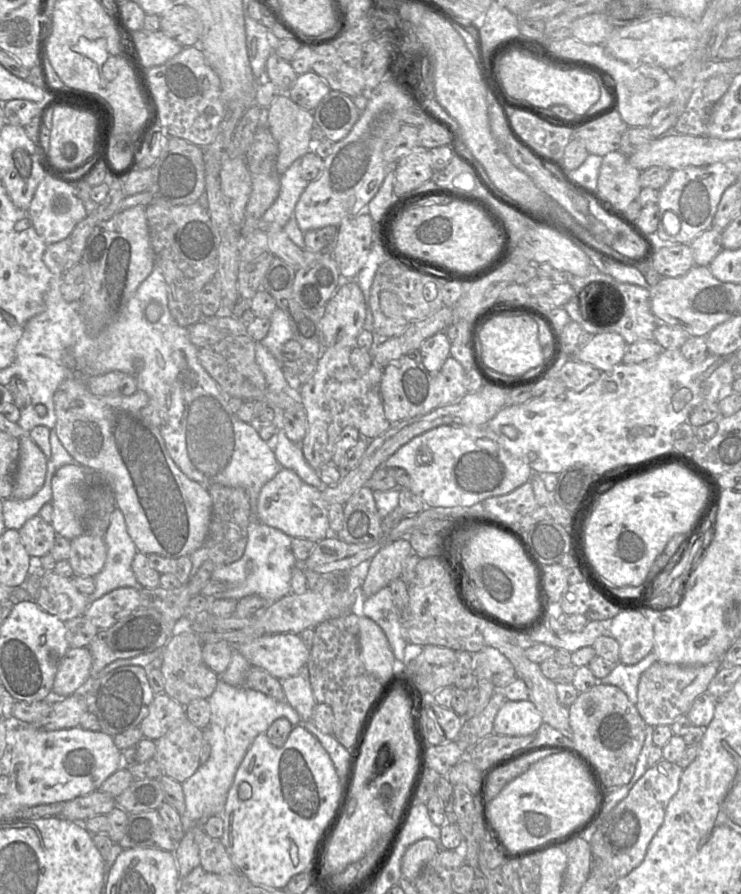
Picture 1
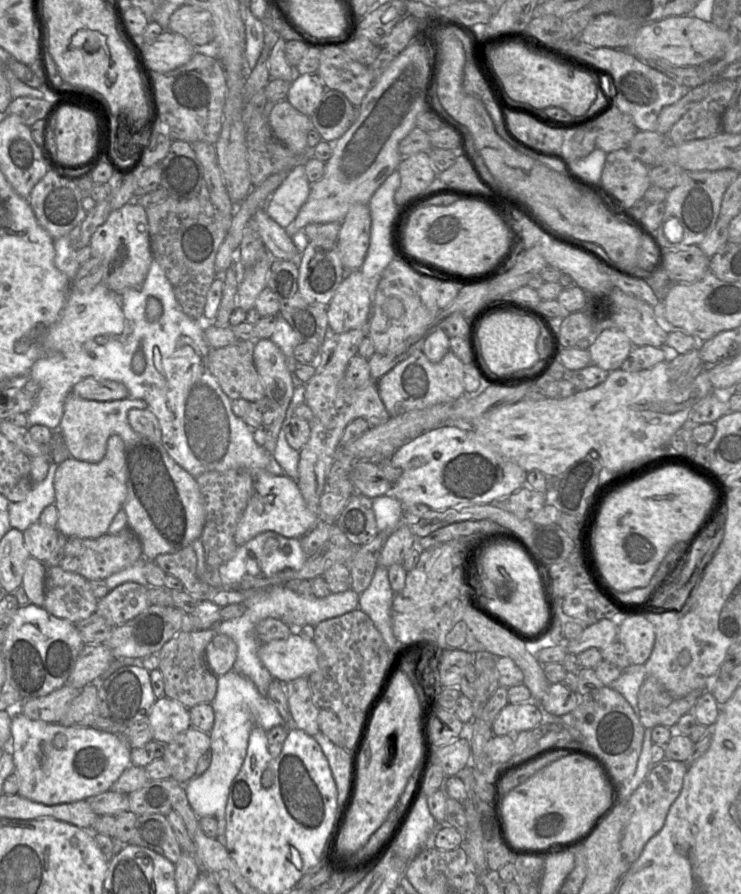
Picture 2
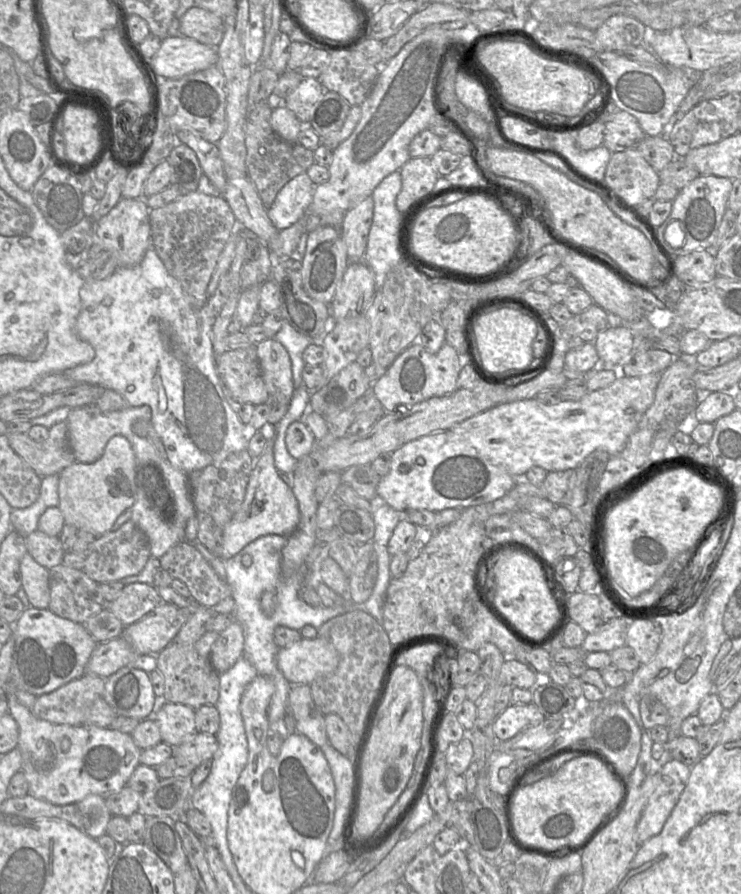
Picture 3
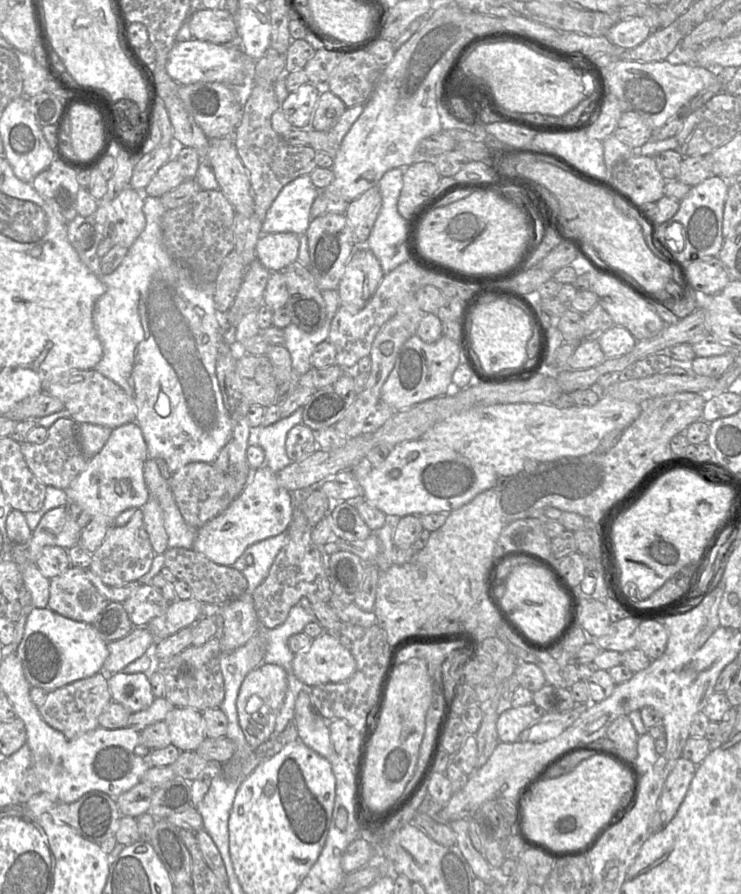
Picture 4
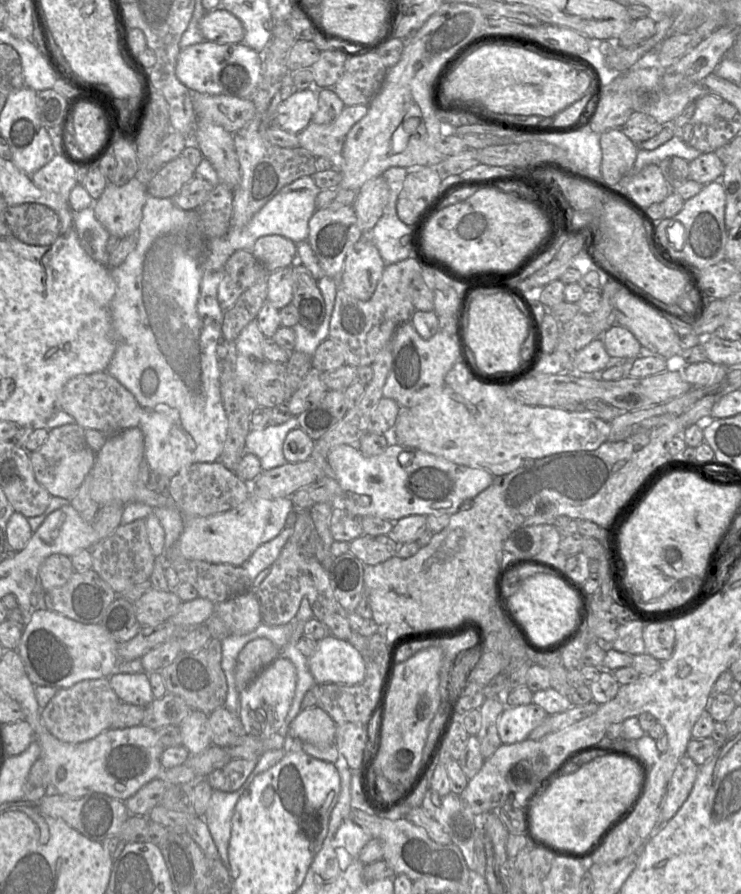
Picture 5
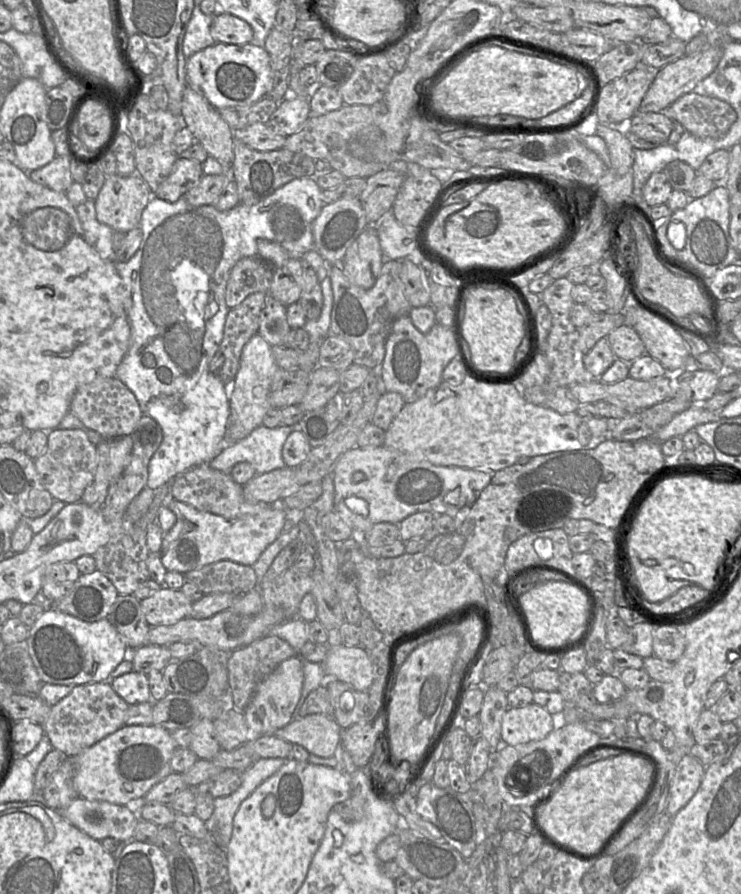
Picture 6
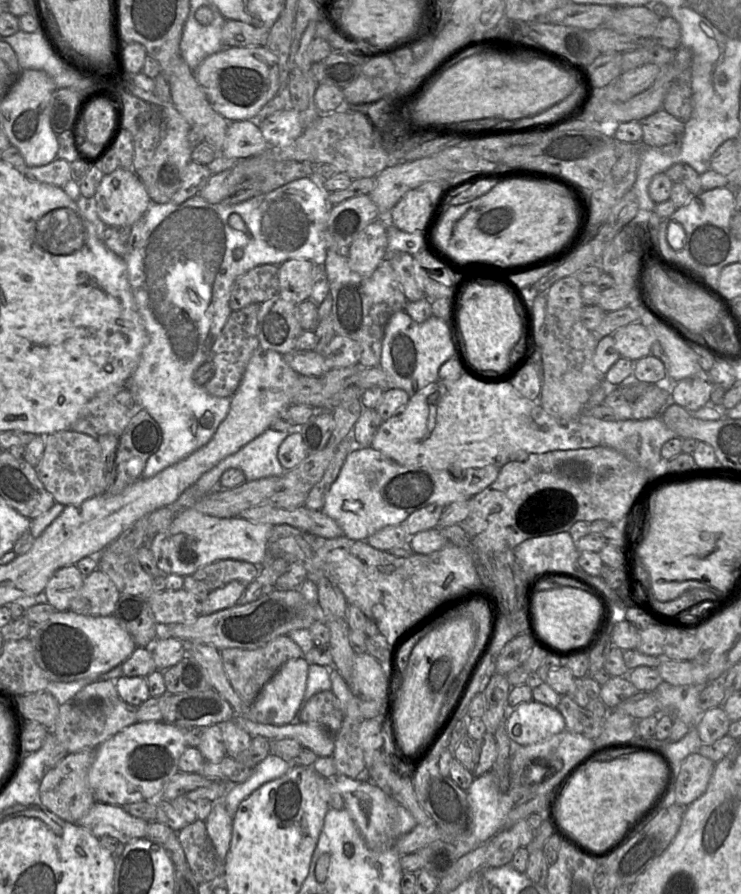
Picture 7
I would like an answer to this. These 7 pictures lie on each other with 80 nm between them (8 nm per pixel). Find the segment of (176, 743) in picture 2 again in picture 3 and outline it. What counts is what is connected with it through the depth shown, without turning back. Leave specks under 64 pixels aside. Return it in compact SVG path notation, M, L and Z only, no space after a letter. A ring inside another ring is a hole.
M195 733L179 746L173 747L172 757L184 760L187 764L198 768L203 762L211 760L218 749L215 735Z

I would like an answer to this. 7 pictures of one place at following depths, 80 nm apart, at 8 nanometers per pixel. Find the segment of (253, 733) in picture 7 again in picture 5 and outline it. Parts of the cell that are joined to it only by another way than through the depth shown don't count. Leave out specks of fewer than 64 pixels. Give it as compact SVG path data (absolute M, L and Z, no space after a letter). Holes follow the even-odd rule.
M319 707L300 711L290 723L288 733L302 742L318 748L325 748L335 743L337 724L327 712Z

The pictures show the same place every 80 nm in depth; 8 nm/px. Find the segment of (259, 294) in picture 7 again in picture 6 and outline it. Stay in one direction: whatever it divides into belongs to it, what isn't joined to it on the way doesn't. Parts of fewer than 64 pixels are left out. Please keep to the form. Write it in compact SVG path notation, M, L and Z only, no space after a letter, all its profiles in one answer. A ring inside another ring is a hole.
M259 256L244 257L232 268L226 286L229 309L238 306L255 292L269 293L275 268Z

